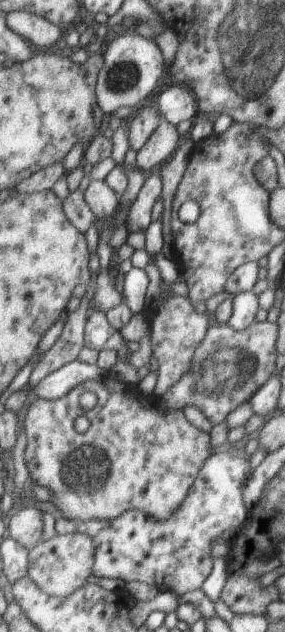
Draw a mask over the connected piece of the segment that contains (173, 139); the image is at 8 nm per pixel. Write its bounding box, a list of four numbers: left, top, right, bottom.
[136,120,179,170]

